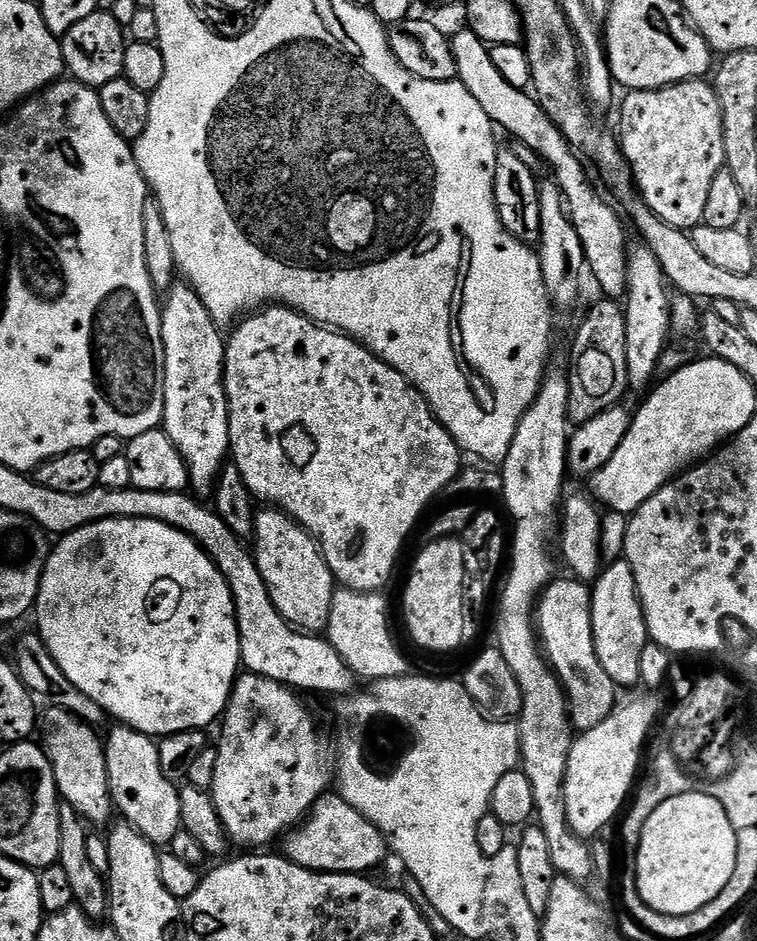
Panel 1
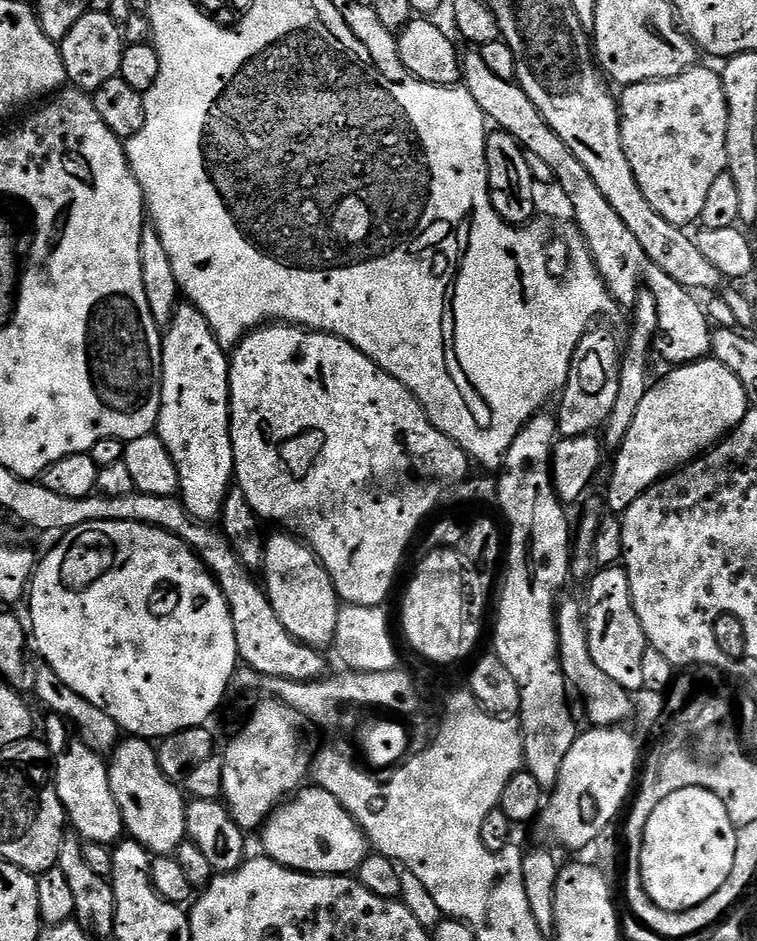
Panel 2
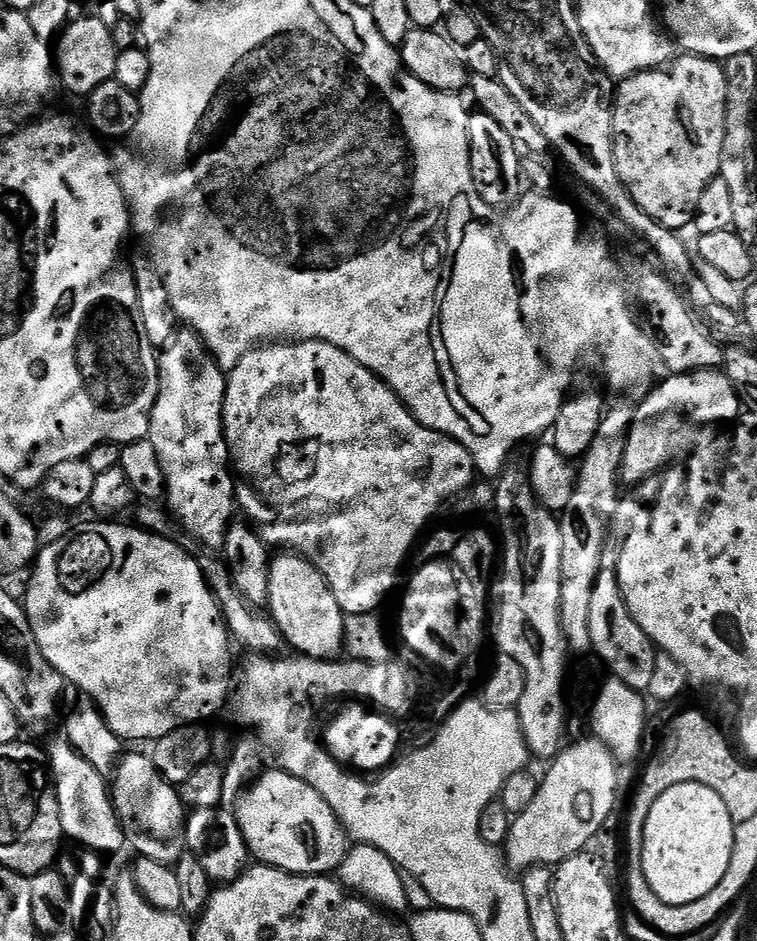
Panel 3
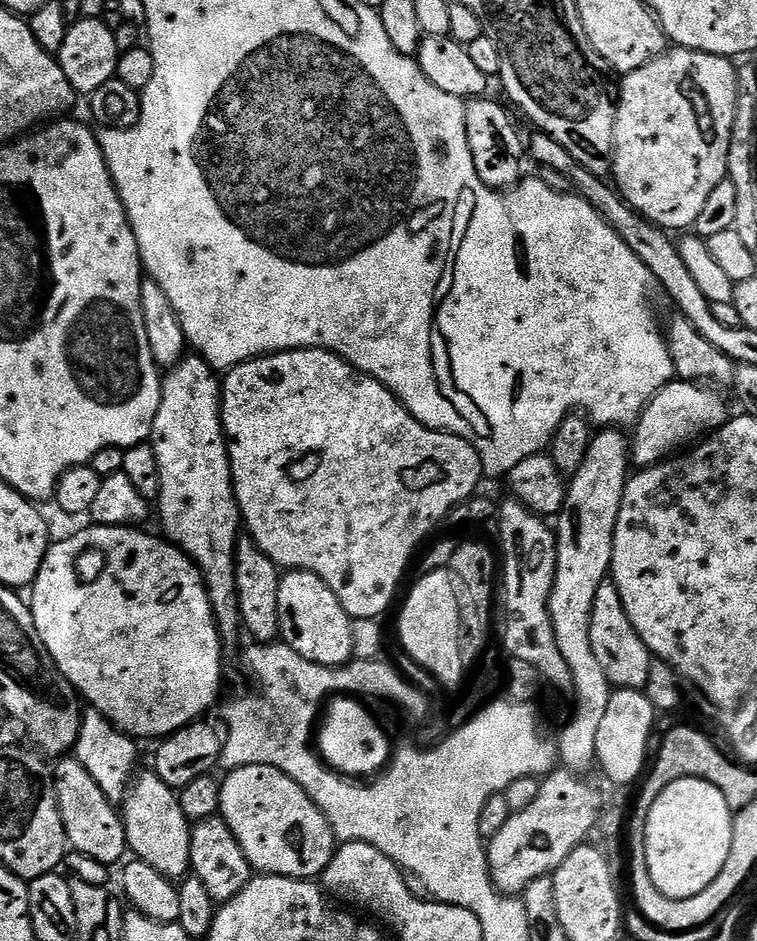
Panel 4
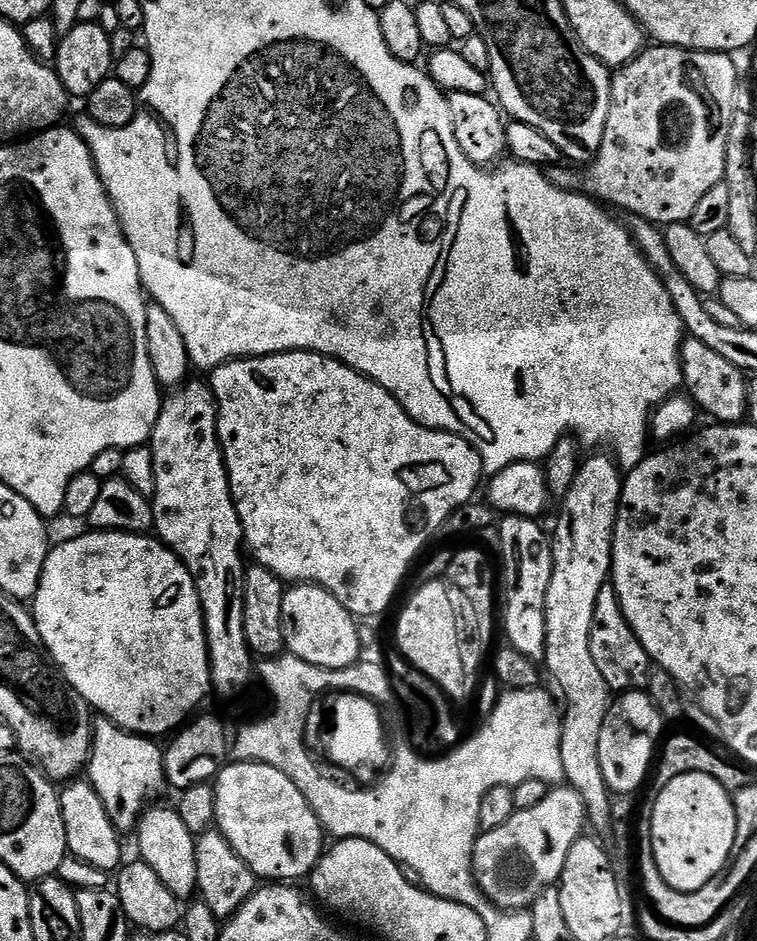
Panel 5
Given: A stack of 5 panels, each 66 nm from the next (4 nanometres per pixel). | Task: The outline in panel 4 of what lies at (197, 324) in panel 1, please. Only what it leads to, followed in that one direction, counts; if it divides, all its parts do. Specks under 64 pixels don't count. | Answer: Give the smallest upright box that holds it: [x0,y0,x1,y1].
[150,354,242,646]

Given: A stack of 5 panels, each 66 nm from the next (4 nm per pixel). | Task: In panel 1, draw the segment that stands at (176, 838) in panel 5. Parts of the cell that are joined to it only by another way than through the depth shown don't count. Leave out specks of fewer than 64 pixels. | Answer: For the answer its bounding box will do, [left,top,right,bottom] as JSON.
[103,726,182,846]

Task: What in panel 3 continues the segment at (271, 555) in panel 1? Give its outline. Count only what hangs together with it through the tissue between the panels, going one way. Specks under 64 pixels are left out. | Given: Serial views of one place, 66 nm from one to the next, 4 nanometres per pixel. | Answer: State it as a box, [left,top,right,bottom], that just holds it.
[266,554,346,660]

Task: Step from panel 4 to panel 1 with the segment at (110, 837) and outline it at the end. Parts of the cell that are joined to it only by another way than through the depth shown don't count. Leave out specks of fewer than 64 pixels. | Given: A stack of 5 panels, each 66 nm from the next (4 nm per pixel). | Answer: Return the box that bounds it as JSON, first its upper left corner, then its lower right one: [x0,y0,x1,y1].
[38,707,114,825]

